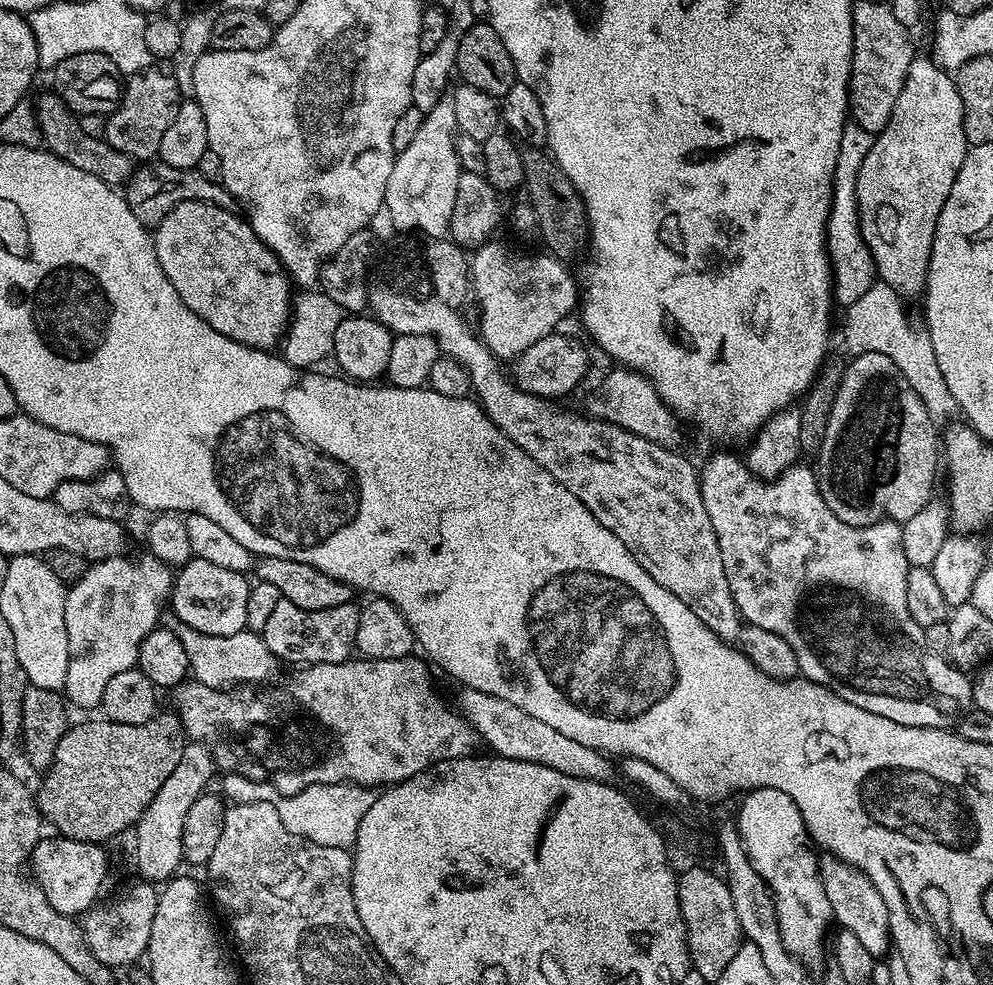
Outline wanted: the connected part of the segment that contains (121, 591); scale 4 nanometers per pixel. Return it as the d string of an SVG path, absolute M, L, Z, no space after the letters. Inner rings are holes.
M144 554L141 560L128 560L127 555L111 556L87 565L80 578L67 589L65 598L66 638L70 642L70 662L66 666L66 682L62 689L67 703L73 708L96 708L102 693L114 674L137 667L140 647L146 638L158 627L160 596L167 597L172 591L173 569L151 554Z

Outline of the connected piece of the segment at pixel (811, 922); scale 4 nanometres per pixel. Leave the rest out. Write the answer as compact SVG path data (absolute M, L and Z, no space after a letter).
M753 788L741 800L744 801L740 804L740 813L737 814L736 820L734 819L734 827L740 833L746 858L750 858L750 866L758 870L758 874L768 883L768 888L772 891L772 901L778 914L778 926L784 945L788 953L795 960L799 960L805 968L819 969L820 959L824 956L824 935L828 932L828 923L831 925L834 919L820 877L818 852L809 837L808 827L804 825L798 806L794 806L792 796L782 794L782 790Z

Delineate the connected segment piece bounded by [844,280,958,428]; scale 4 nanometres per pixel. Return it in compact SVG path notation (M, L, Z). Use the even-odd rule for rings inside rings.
M879 280L872 284L857 302L847 305L844 320L844 342L849 353L861 356L864 353L885 354L900 370L903 377L910 382L914 392L919 395L922 404L926 406L930 420L937 428L947 425L952 414L957 413L954 396L950 392L942 372L938 370L938 362L934 356L933 344L927 335L915 332L912 328L904 308L903 297L890 286Z

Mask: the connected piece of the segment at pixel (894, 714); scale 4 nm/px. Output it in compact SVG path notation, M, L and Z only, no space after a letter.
M716 452L698 468L700 477L700 493L706 506L706 514L710 514L710 522L714 526L714 534L718 538L718 546L722 554L722 570L726 570L726 582L730 586L730 594L734 598L736 608L747 623L762 626L762 630L770 630L790 642L790 650L798 654L799 675L815 684L826 686L838 698L846 698L846 702L854 702L854 706L862 706L862 710L870 710L870 714L882 714L882 718L890 718L890 722L898 722L902 726L918 726L919 728L948 728L950 722L959 721L965 712L973 707L973 681L964 676L965 673L949 662L943 655L924 656L925 629L912 619L908 609L908 569L910 567L906 554L903 553L903 530L895 520L887 518L867 524L866 526L850 526L826 506L826 498L822 498L820 485L816 483L816 474L811 467L790 466L775 480L762 480L748 469L747 463L728 452Z

